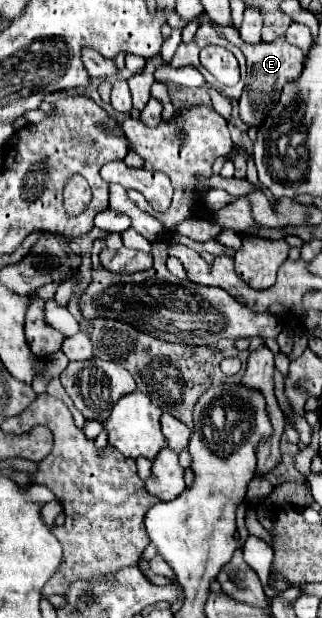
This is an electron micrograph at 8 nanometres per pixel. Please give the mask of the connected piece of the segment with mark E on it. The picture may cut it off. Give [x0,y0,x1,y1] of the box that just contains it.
[213,24,305,126]

